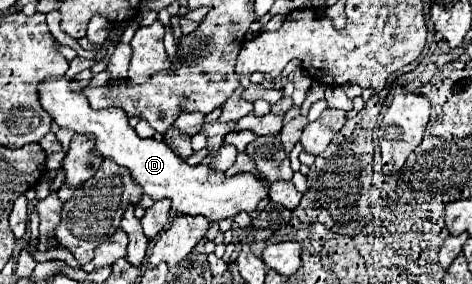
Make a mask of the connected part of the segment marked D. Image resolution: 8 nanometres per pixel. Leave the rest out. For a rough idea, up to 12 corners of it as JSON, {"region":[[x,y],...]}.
{"region":[[65,76],[41,82],[61,128],[127,168],[153,200],[209,220],[253,212],[269,184],[189,166],[139,138],[125,110],[93,110]]}

